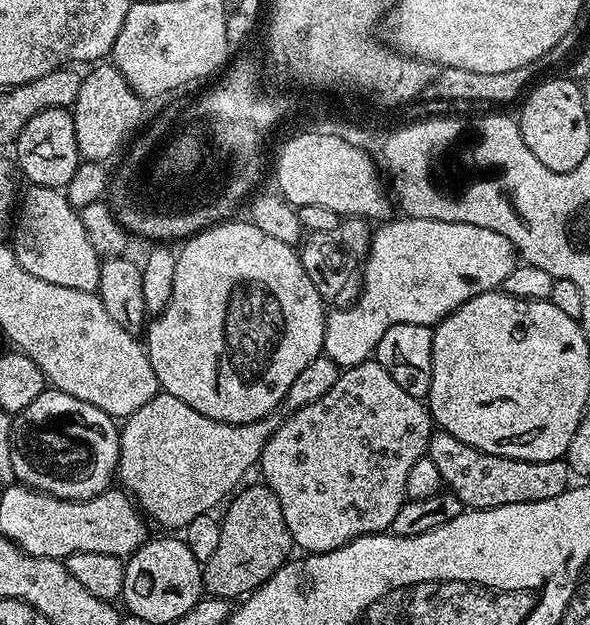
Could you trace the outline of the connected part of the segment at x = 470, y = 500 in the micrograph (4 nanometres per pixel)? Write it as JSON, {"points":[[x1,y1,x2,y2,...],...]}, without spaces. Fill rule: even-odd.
{"points":[[437,430,428,442,427,458,438,465,438,473,442,473,444,487,458,497,468,509,501,507,515,503,548,503,550,497,558,497,569,490,570,472,564,459,554,461,522,461,501,455,491,455,485,451,474,449,458,437]]}

